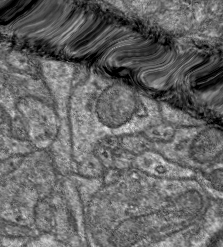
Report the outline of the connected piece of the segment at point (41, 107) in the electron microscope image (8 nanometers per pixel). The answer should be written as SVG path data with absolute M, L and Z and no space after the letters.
M27 96L18 101L17 109L23 116L28 140L35 149L49 150L59 131L59 118L54 106Z

